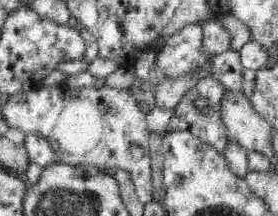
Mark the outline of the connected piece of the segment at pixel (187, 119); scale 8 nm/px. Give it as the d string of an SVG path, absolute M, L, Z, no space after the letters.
M205 77L199 79L198 83L188 89L177 106L173 109L173 114L169 119L167 125L169 131L188 131L197 135L199 139L214 147L220 154L226 154L228 147L231 145L231 137L228 134L228 127L226 127L225 119L222 118L222 103L228 95L228 89L222 85L218 79Z

